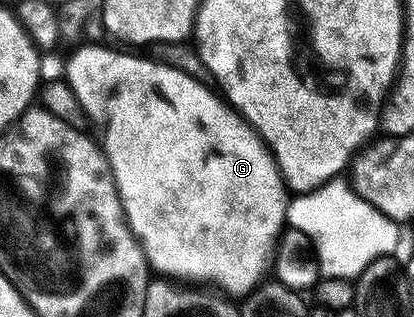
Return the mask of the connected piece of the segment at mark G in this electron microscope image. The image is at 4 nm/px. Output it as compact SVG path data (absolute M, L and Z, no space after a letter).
M109 47L79 48L66 61L63 78L75 93L79 105L83 105L83 109L89 114L90 120L94 124L102 123L105 126L105 143L103 142L105 159L109 162L109 168L117 186L117 195L121 198L121 204L125 210L125 219L129 222L133 236L141 243L145 260L148 261L154 272L160 273L162 276L174 277L179 281L208 281L230 297L248 295L254 287L262 282L261 274L264 271L266 274L278 238L287 223L286 211L290 200L287 198L287 188L281 178L281 172L277 168L277 163L273 160L273 155L270 154L261 138L257 136L257 132L225 102L220 94L212 95L206 84L195 81L187 73L169 67L160 61L154 61L152 58L150 58L151 60L140 59L137 55L128 55L125 52L128 50L117 50L121 51L112 51Z

